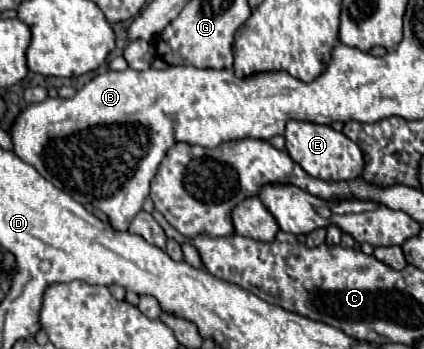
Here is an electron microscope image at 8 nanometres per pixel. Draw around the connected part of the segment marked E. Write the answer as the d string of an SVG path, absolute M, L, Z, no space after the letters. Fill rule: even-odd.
M288 121L286 123L286 151L290 157L312 177L324 181L352 181L362 175L364 157L360 147L350 141L344 133L334 131L330 125L318 125L308 121Z

